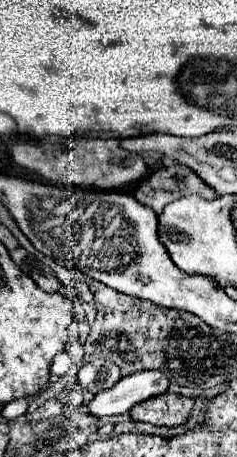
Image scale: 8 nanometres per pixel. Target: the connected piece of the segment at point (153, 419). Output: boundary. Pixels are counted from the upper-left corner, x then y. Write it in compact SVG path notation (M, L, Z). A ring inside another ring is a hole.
M164 393L164 395L152 397L152 399L146 399L144 403L132 407L128 413L134 421L176 427L186 421L188 413L192 411L192 405L194 405L192 399L188 399L184 395Z

